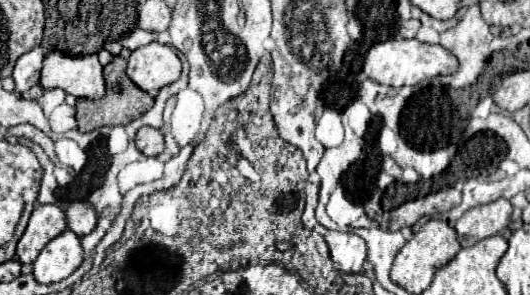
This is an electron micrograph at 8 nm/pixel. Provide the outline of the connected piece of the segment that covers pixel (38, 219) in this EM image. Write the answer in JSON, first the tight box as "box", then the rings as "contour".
{"box":[17,204,65,264],"contour":[[[37,204],[17,244],[17,260],[21,264],[33,264],[43,246],[65,230],[65,214],[59,206]]]}

